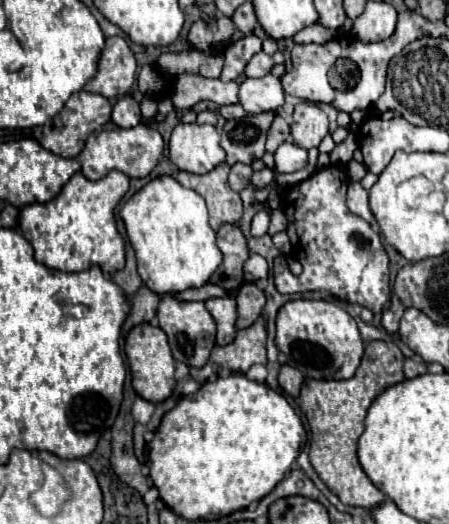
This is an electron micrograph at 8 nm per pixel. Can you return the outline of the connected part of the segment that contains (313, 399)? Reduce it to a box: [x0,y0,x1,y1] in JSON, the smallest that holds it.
[299,340,405,508]

